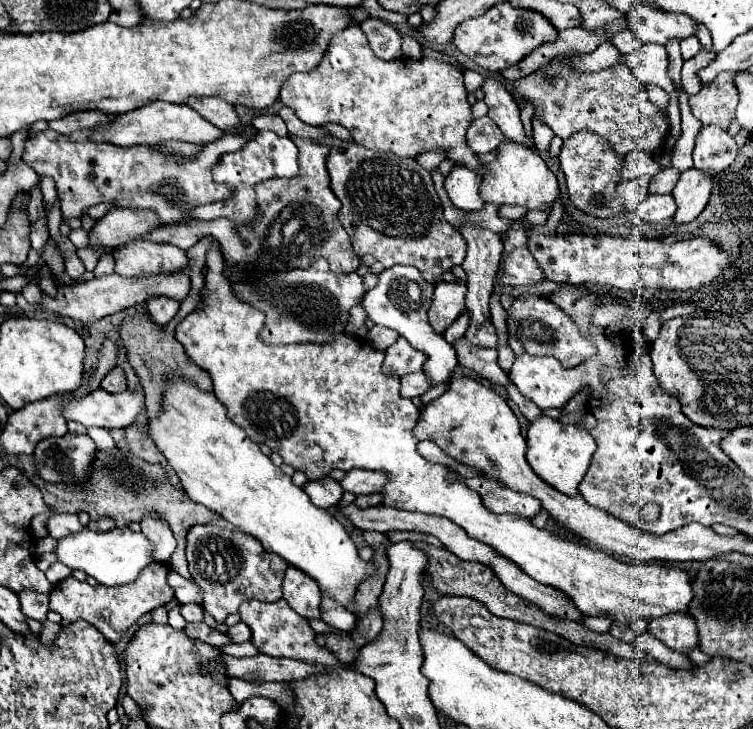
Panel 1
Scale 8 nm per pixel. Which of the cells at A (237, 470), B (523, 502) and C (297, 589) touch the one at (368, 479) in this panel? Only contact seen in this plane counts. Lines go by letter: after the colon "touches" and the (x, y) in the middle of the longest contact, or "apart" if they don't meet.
A: apart
B: apart
C: apart

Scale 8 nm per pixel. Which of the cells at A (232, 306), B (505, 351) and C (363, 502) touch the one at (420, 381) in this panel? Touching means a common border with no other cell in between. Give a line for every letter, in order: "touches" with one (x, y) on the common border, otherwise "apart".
A: touches (400, 393)
B: apart
C: apart

